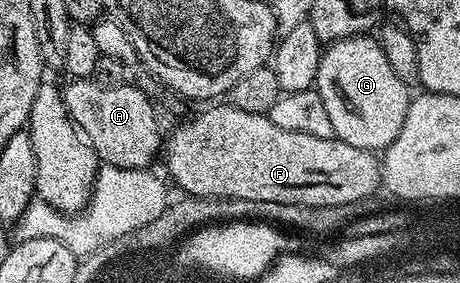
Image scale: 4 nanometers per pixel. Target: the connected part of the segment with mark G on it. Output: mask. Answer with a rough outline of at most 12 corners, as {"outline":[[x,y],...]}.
{"outline":[[371,35],[332,41],[314,89],[349,147],[388,149],[411,106]]}

